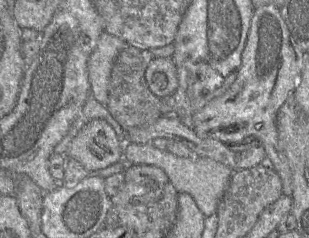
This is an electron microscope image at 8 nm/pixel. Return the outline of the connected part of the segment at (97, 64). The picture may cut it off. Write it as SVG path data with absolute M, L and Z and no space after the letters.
M104 31L89 57L87 68L91 94L105 107L113 64L126 45L125 41Z

